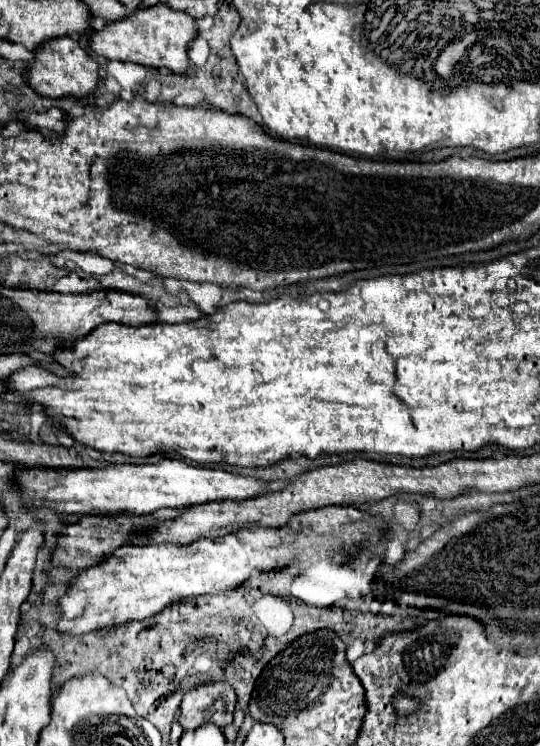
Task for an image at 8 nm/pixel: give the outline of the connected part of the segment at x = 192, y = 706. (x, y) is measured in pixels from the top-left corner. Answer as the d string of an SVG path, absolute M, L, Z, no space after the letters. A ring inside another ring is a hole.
M228 682L198 686L184 696L178 722L184 730L196 730L202 724L216 724L218 728L224 728L232 724L234 706L236 694Z

